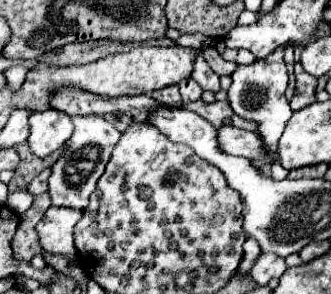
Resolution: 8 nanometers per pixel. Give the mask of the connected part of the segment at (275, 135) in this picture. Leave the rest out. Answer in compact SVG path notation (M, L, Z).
M276 49L268 59L258 59L252 65L238 65L238 69L232 73L232 85L228 89L228 101L232 111L248 121L254 121L256 133L260 135L264 149L268 151L268 157L276 159L276 147L278 139L284 131L284 125L292 117L292 109L288 105L288 99L284 97L286 85L288 85L288 73L284 65L284 49Z

